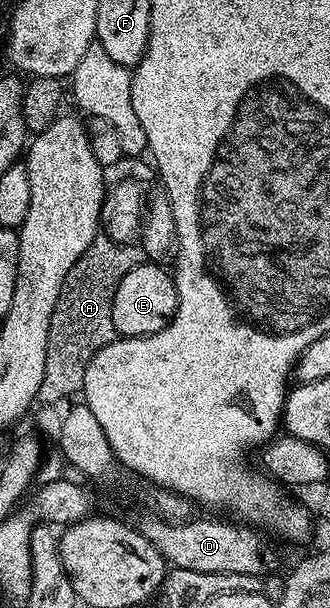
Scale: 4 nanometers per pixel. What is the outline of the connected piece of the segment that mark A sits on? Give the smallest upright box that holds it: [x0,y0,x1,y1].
[38,234,143,405]

